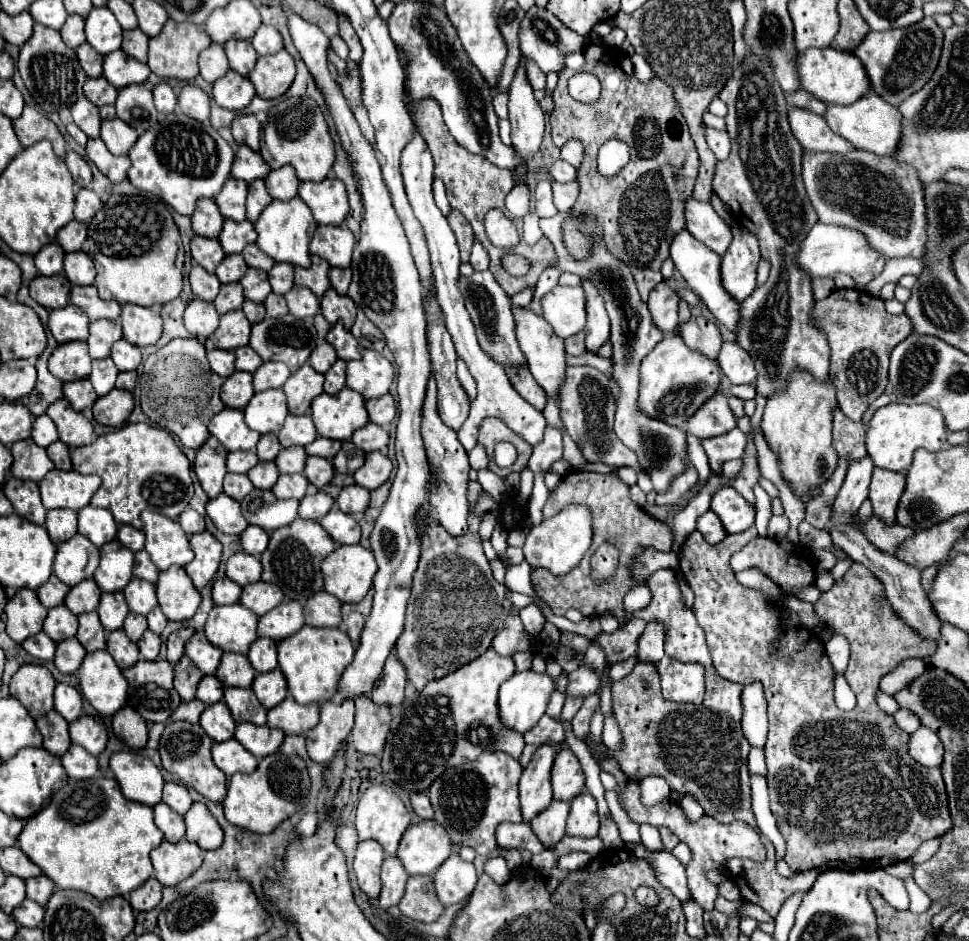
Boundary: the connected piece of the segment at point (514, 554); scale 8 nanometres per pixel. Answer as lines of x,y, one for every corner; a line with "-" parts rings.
507,547
507,549
505,549
505,553
503,553
503,555
499,555
499,559
501,559
507,567
517,565
517,563
521,563
521,561
523,561
523,550
519,547

